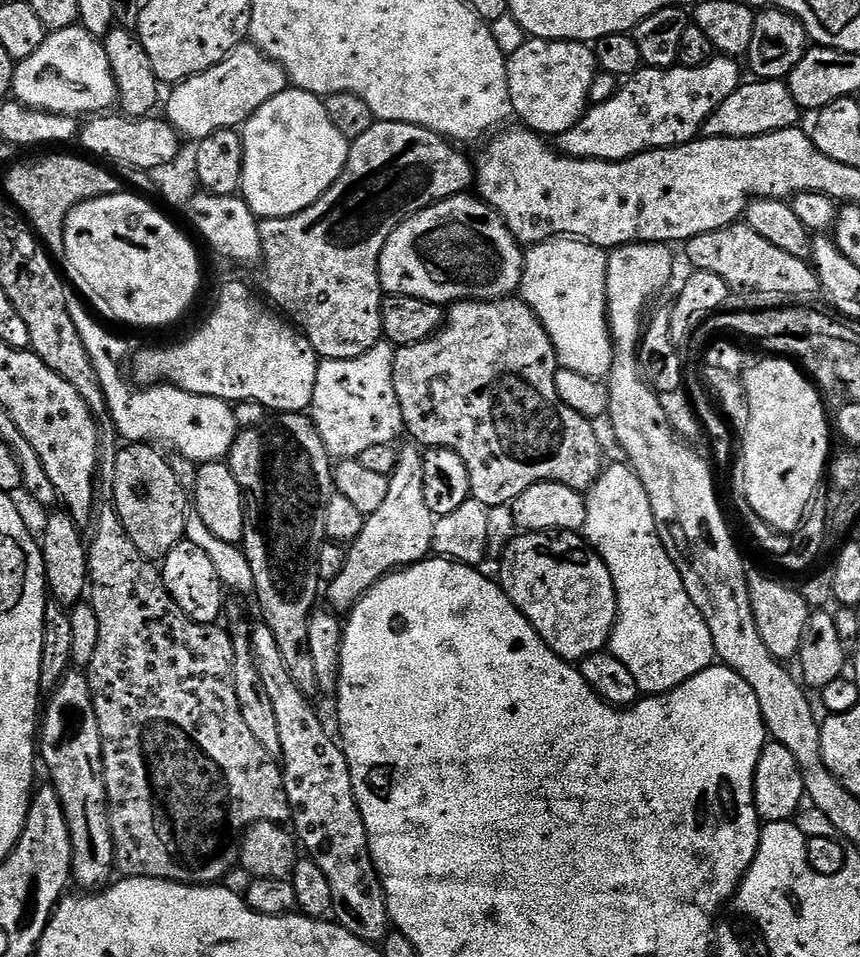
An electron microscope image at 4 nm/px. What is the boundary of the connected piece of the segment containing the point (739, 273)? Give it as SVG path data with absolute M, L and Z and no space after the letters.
M743 223L731 224L728 228L703 232L687 241L688 260L695 271L710 270L718 274L729 289L761 288L768 296L812 296L821 291L820 279L808 260L794 258L778 246L770 246L762 234L754 234Z

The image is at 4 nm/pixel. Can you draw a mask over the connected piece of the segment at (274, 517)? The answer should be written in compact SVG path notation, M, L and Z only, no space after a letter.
M281 412L269 415L261 424L253 428L246 428L237 431L236 441L232 443L232 449L226 457L228 468L234 474L238 486L244 491L244 503L246 505L246 515L244 517L244 539L242 547L246 558L250 562L250 570L254 570L254 586L256 594L255 603L260 603L260 608L264 611L262 623L268 627L270 634L274 634L275 641L278 642L278 651L282 653L282 662L286 670L290 673L290 678L294 678L294 686L302 690L305 696L312 698L317 695L316 675L314 674L314 661L311 659L310 646L308 645L308 619L311 618L314 609L317 607L316 595L321 595L322 581L316 569L316 559L320 553L321 544L325 543L324 535L324 511L328 497L334 492L334 460L328 455L328 447L322 442L318 430L312 425L311 419L307 415L298 412Z

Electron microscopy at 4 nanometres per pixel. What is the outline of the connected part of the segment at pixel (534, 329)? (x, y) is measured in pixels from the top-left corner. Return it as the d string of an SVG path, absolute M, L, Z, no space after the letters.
M519 298L506 300L461 300L447 309L443 325L435 336L429 340L423 340L412 344L409 348L396 348L394 358L394 394L398 394L398 406L402 406L402 418L407 435L417 445L425 449L445 448L454 450L466 462L466 470L470 474L471 499L482 502L487 508L511 505L530 486L544 482L554 482L562 486L570 486L574 491L583 493L591 488L592 484L600 477L606 467L604 460L604 448L596 437L596 428L591 419L578 410L570 410L562 398L558 398L558 386L556 385L556 373L558 365L556 362L556 351L550 342L550 334L542 326L542 322Z

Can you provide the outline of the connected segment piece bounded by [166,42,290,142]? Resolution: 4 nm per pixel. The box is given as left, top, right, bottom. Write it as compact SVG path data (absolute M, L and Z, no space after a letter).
M245 42L210 70L175 85L169 91L172 93L166 96L166 119L185 141L199 142L218 130L239 129L264 102L269 102L270 98L282 94L289 87L290 81L282 65L271 60L255 44Z

